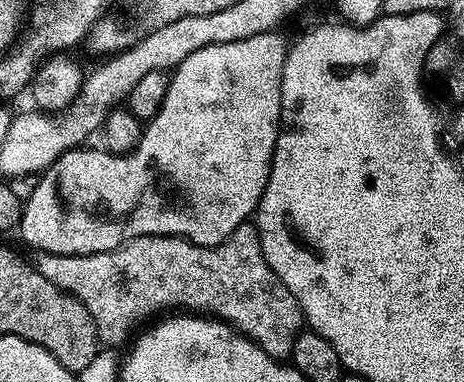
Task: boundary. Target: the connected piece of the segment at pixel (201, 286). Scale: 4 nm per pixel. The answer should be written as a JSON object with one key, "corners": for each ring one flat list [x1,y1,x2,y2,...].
{"corners":[[246,224,235,228,235,232,218,246,197,246,186,238,171,236,139,236,135,240,125,242,111,252,98,254,43,254,32,255,31,265,43,276,43,280,51,280,55,288,75,296,91,312,91,320,95,320,97,337,102,343,117,346,125,337,130,337,129,329,136,322,144,320,148,314,156,310,169,312,180,308,185,312,196,312,201,316,212,316,222,322,228,322,234,330,250,338,267,356,285,360,292,355,297,335,303,330,303,315,295,296,287,292,287,284,271,272,267,260,263,256,261,237,256,225]]}

